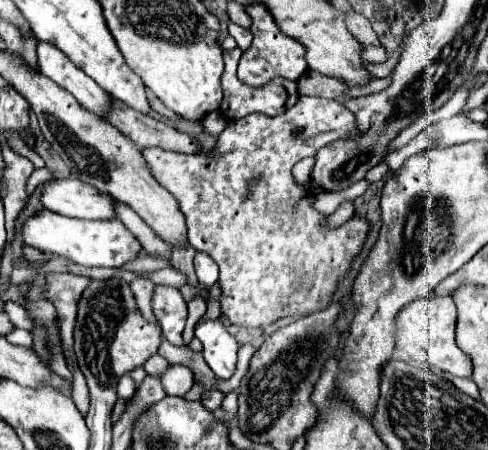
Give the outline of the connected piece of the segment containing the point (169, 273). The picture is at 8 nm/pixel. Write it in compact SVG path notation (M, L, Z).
M174 267L160 269L160 271L154 271L154 273L144 273L144 275L150 277L156 285L170 285L170 287L176 287L176 289L180 289L182 285L188 283L188 275L174 269Z

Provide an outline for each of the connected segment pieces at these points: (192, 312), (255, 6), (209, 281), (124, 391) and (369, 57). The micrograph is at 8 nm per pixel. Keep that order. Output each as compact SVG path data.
M195 296L187 303L188 318L186 322L186 331L184 331L184 341L186 345L190 343L192 335L194 335L194 326L199 319L206 313L207 305L201 296Z
M252 3L250 7L246 7L246 13L252 17L250 31L254 35L254 41L240 57L238 79L250 87L262 87L262 85L270 83L270 79L274 79L274 77L298 81L302 75L306 75L308 63L304 57L302 43L298 43L296 39L290 39L288 35L282 35L282 31L278 31L278 25L274 23L274 17L266 11L266 7L262 3Z
M196 251L196 255L194 255L194 269L196 269L198 283L204 289L208 289L210 285L214 285L218 281L218 265L202 251Z
M124 375L120 381L118 381L118 399L128 399L128 397L132 397L134 395L134 381L128 377L128 375Z
M364 45L362 57L364 57L368 63L384 63L384 61L388 59L388 57L386 57L386 49L384 49L384 47L374 47L374 45Z

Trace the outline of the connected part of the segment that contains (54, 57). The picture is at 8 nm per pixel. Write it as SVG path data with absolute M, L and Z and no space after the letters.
M38 43L38 69L42 75L50 77L54 83L70 91L76 101L104 117L110 109L110 95L90 79L82 69L78 69L58 47L52 43Z

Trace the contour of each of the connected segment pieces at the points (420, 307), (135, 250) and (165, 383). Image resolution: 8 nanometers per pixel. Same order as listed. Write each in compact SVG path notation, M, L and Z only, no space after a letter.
M434 295L426 299L416 299L414 303L402 307L402 311L396 315L398 349L406 351L416 363L424 367L442 369L452 373L454 377L472 377L470 357L456 345L454 333L456 333L456 305L450 297Z
M40 209L36 215L24 221L22 237L24 243L30 247L36 247L44 253L66 257L86 267L120 267L122 263L136 259L142 251L138 239L118 219L70 219L48 209Z
M170 365L162 375L162 387L168 395L186 395L192 387L192 371L184 365Z

